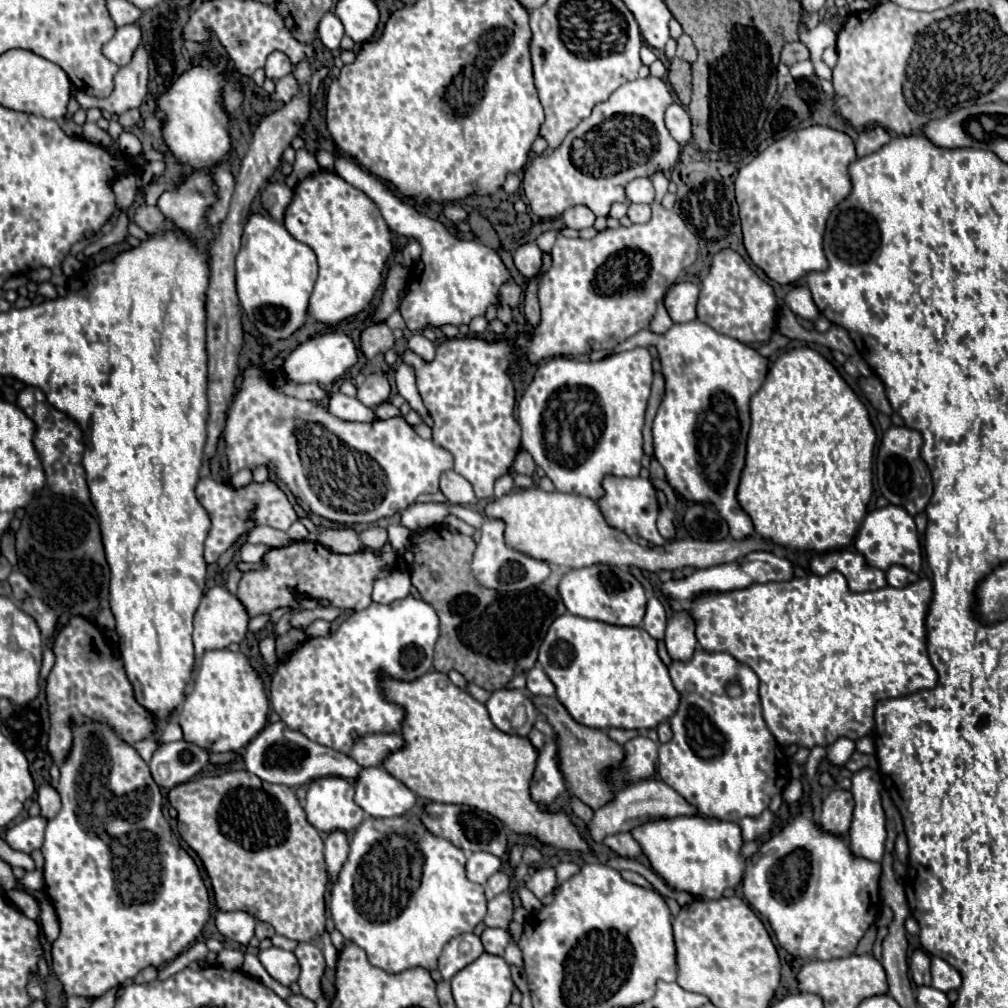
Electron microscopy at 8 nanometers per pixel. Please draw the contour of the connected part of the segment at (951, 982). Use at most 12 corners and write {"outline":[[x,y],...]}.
{"outline":[[932,957],[932,987],[958,989],[962,977],[940,957]]}

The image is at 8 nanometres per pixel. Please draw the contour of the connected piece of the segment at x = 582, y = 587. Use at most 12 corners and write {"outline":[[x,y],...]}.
{"outline":[[596,563],[562,575],[572,615],[638,627],[640,581],[626,567]]}

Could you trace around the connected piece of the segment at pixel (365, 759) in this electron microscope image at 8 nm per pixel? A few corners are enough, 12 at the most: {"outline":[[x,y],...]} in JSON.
{"outline":[[368,733],[348,757],[376,767],[402,745],[398,733]]}

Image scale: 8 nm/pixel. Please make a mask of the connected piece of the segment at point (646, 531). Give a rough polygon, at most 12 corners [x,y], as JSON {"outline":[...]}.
{"outline":[[604,477],[596,501],[622,533],[664,545],[650,479]]}

